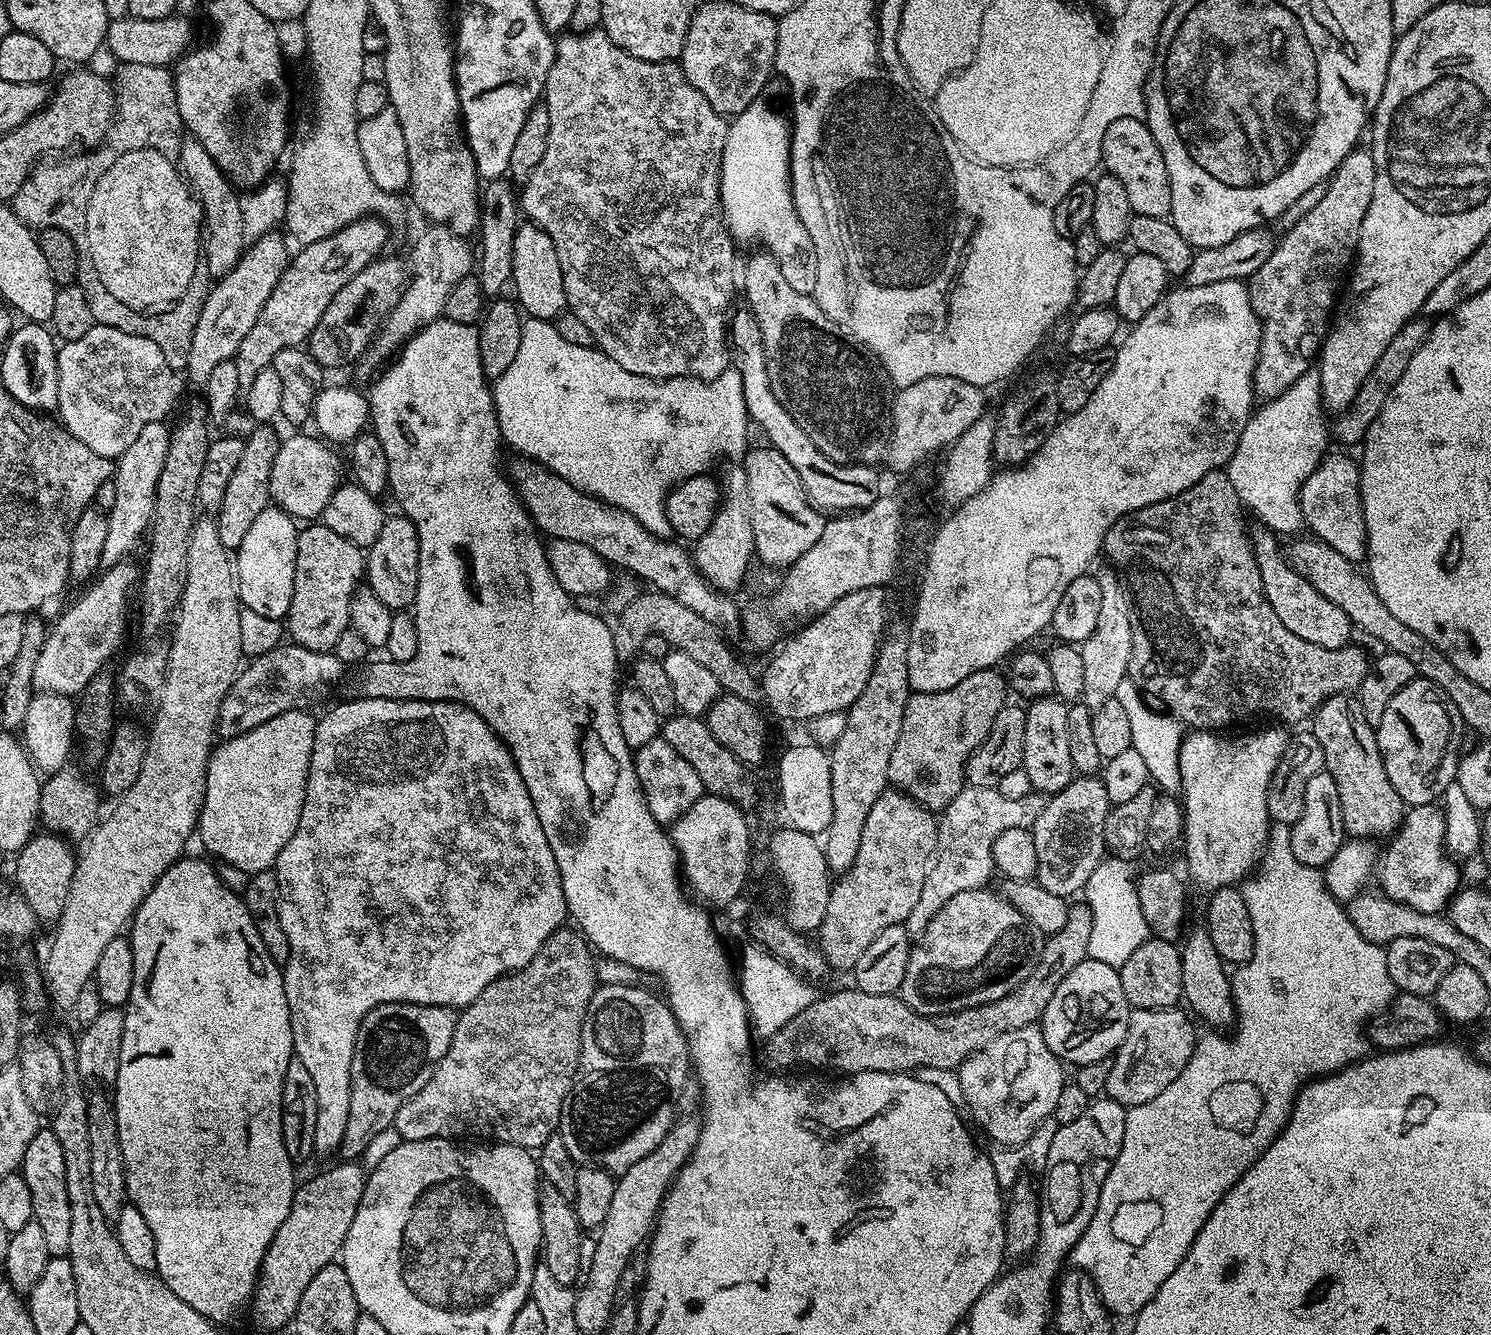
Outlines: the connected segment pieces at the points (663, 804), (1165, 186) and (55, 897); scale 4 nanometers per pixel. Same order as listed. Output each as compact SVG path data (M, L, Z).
M663 735L655 736L646 746L635 749L634 759L636 762L636 773L642 794L646 798L646 806L650 806L650 814L661 826L671 826L676 823L678 818L694 806L705 796L702 786L702 778L698 778L698 773L690 767L690 762L666 742Z
M1118 118L1118 122L1106 130L1106 138L1102 138L1100 158L1103 171L1122 182L1135 215L1150 218L1169 215L1170 178L1166 174L1166 162L1162 162L1162 150L1144 120Z
M33 834L19 852L15 853L16 880L14 879L14 884L30 906L30 910L34 911L36 920L50 926L60 919L65 910L78 856L77 853L72 853L73 845L65 837L55 834L43 835Z

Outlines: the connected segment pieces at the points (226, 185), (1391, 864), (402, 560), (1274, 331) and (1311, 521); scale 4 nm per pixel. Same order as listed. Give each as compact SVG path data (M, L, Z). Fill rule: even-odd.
M191 138L181 139L178 169L193 195L200 201L204 235L202 260L206 265L206 272L209 272L212 278L222 277L240 261L246 247L246 237L242 230L240 196L232 181L218 166L218 162L214 162L214 158L206 154L206 146L202 146L202 142Z
M1430 804L1413 805L1404 815L1401 821L1401 827L1389 841L1390 846L1381 859L1380 872L1382 868L1382 885L1381 891L1384 895L1402 902L1406 906L1410 906L1419 912L1440 912L1456 895L1460 883L1458 868L1454 864L1445 850L1445 818L1443 811Z
M403 514L389 515L378 530L378 538L366 550L366 584L388 608L408 610L416 603L418 590L418 530Z
M1353 150L1336 167L1327 181L1328 189L1322 202L1279 237L1270 258L1266 258L1266 262L1262 262L1262 266L1250 278L1248 296L1252 300L1252 307L1256 309L1256 316L1260 319L1260 353L1252 375L1252 386L1261 401L1278 398L1286 389L1294 386L1294 382L1298 382L1298 378L1302 378L1302 374L1313 367L1314 361L1320 355L1322 341L1328 335L1334 301L1341 291L1346 273L1353 267L1356 247L1360 241L1362 218L1366 218L1366 210L1370 210L1370 202L1374 198L1374 158L1371 151L1360 151Z
M1336 452L1325 455L1319 466L1300 485L1300 509L1315 539L1338 550L1342 558L1360 562L1368 555L1368 531L1360 497L1360 466L1355 459Z

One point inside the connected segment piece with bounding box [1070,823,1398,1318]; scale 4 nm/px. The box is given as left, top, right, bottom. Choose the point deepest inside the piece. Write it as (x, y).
(1300, 1002)

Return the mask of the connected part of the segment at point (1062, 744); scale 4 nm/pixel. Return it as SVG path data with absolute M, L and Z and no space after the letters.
M1055 695L1033 700L1026 708L1026 742L1024 763L1026 774L1030 774L1033 789L1040 794L1061 792L1074 779L1070 762L1070 730L1068 729L1069 705Z

